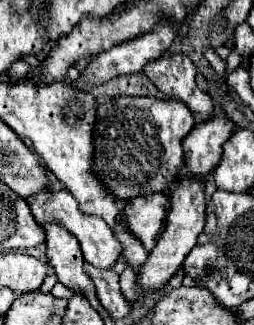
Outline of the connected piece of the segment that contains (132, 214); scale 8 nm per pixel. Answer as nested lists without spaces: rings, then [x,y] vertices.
[[[150,194],[150,196],[136,196],[134,202],[130,202],[128,210],[124,210],[128,228],[140,238],[146,246],[146,250],[152,250],[156,246],[156,240],[164,228],[166,220],[166,204],[170,200],[166,194]]]

